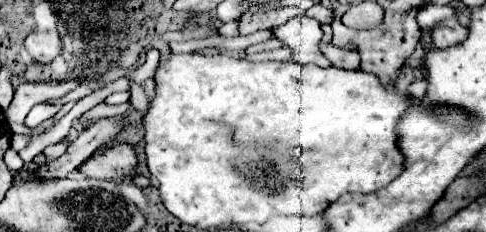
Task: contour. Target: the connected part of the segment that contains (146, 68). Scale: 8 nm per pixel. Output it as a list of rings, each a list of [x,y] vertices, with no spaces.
[[[151,49],[147,52],[146,61],[136,70],[128,73],[126,77],[133,82],[143,86],[144,82],[153,77],[159,64],[160,54],[157,49]]]

